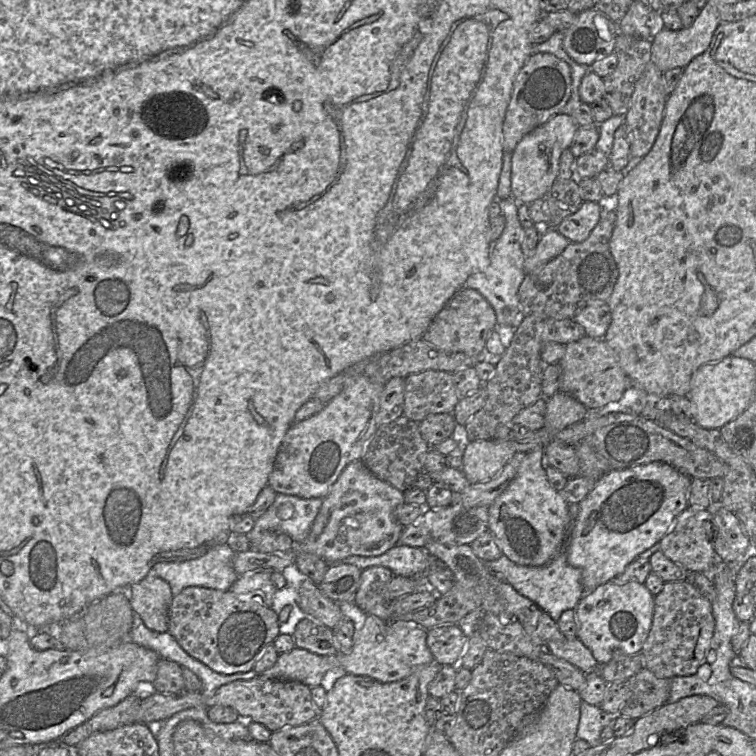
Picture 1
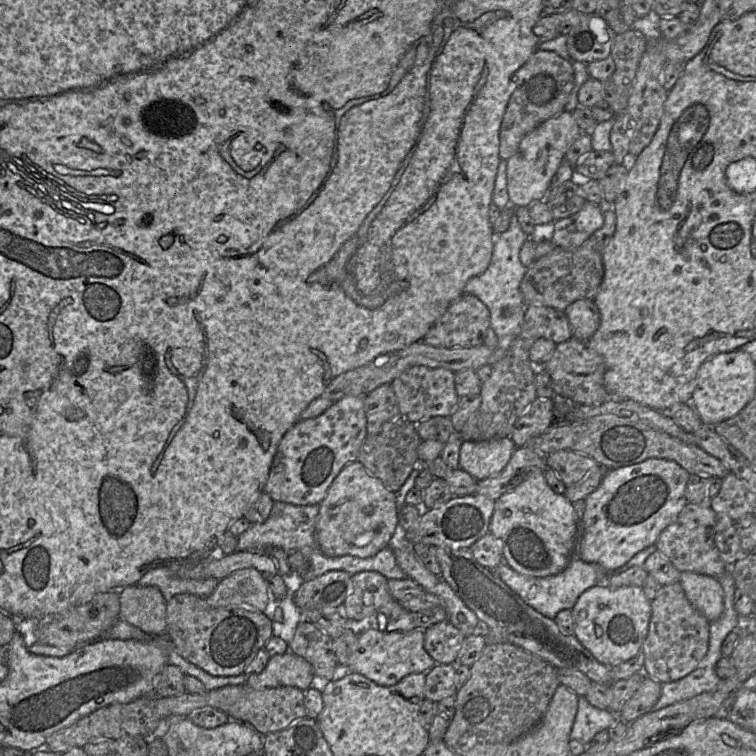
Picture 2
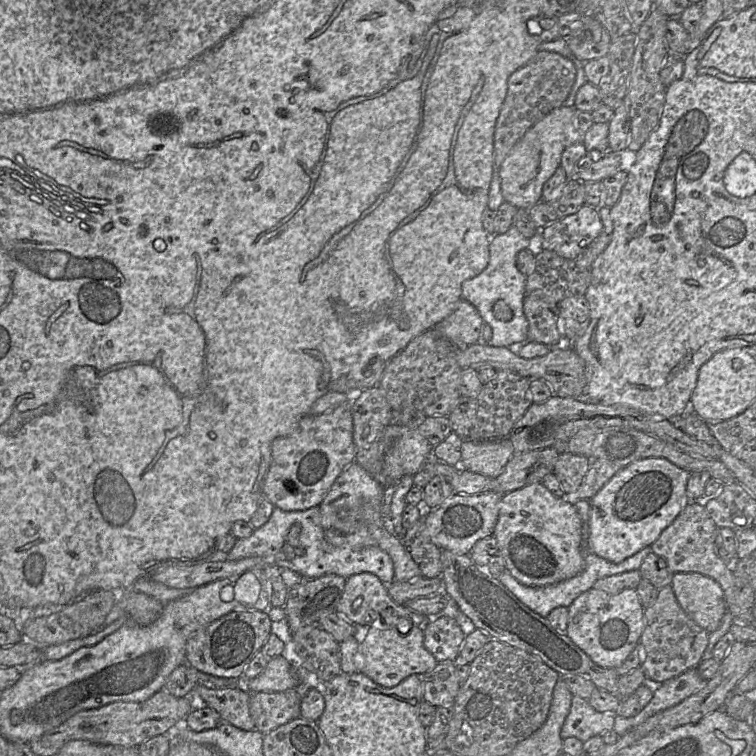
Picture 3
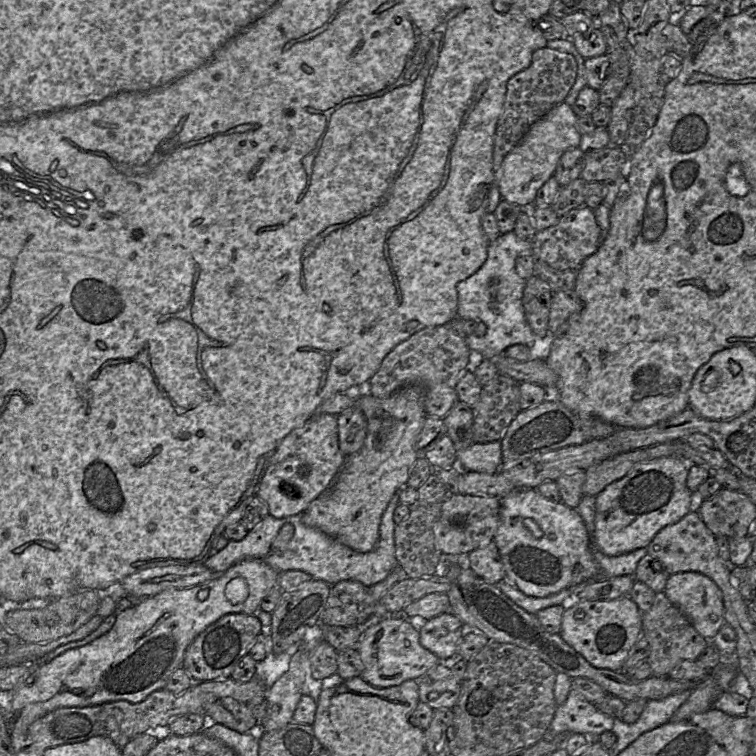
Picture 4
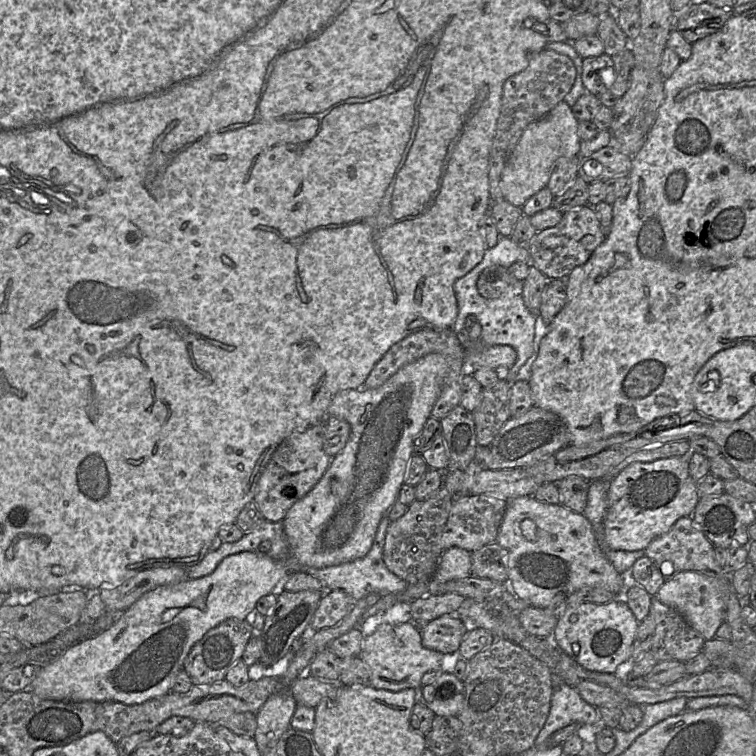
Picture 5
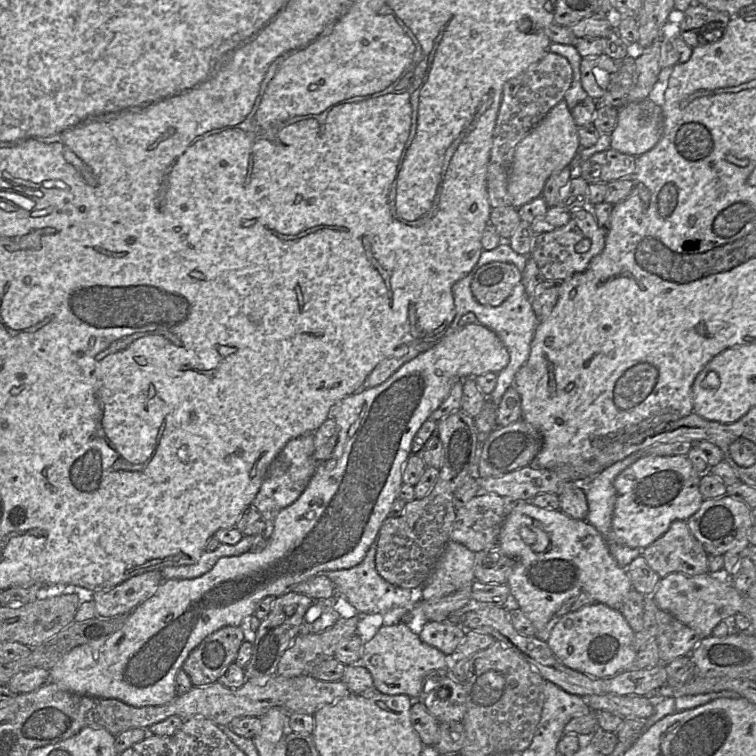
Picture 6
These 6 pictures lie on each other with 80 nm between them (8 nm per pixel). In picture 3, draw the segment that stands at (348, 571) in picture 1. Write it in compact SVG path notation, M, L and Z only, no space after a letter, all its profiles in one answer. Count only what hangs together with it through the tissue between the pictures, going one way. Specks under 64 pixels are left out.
M325 574L289 588L283 608L290 632L293 634L302 627L317 625L321 616L333 612L345 582L342 576Z

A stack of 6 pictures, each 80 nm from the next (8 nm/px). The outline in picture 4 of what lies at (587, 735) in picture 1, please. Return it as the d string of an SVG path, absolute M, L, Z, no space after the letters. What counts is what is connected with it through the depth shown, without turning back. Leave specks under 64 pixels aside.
M570 689L566 700L557 705L553 719L542 739L570 733L599 735L604 731L610 731L613 722L613 717L601 713L592 702Z

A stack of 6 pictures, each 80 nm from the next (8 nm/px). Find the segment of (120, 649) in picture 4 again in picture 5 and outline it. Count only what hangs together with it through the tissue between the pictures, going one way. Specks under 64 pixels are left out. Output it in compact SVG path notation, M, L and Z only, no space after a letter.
M243 551L225 557L216 567L216 569L209 575L196 579L186 579L179 583L172 585L158 586L141 596L128 609L123 611L117 621L106 631L95 636L94 638L79 642L70 647L57 660L43 667L30 687L26 690L32 691L41 699L55 700L55 701L71 701L71 702L121 702L126 705L140 704L147 700L163 696L171 691L171 686L174 682L175 676L183 668L183 663L191 648L197 643L205 633L211 628L217 626L221 622L229 618L244 620L250 612L255 610L257 601L272 592L280 589L284 579L291 573L289 565L273 560L267 554L259 551Z

